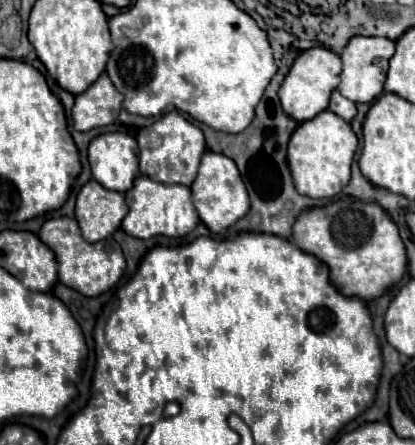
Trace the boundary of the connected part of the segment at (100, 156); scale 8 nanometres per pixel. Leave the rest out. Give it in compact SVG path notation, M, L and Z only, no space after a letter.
M106 132L88 146L92 178L108 190L126 192L132 188L138 172L136 138L126 132Z

